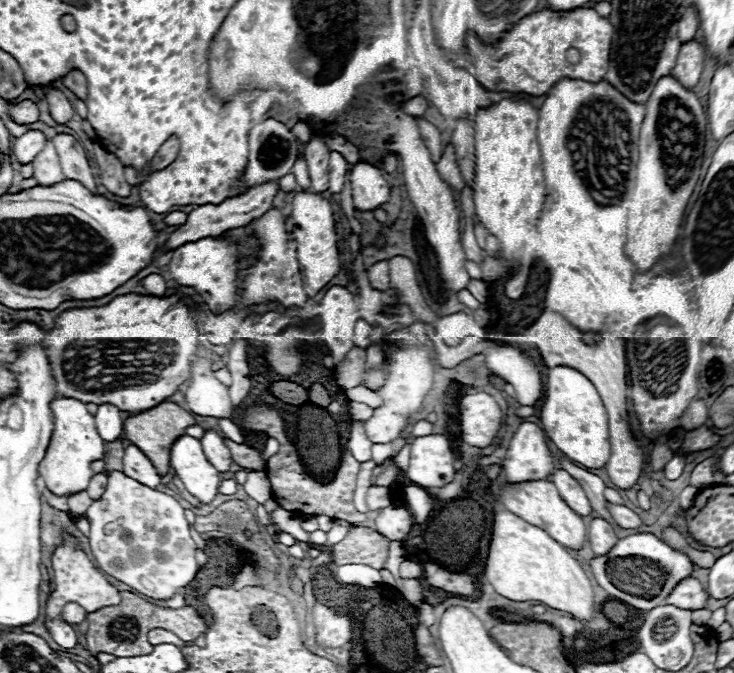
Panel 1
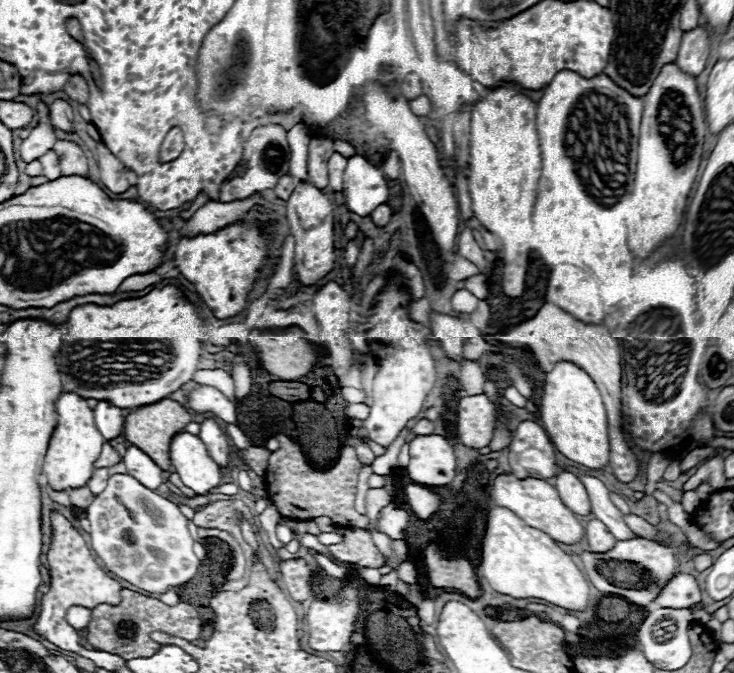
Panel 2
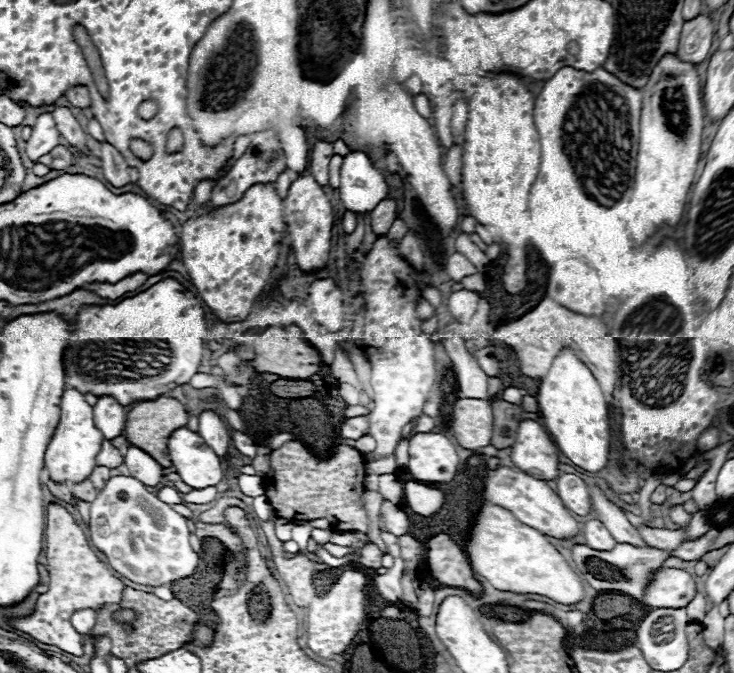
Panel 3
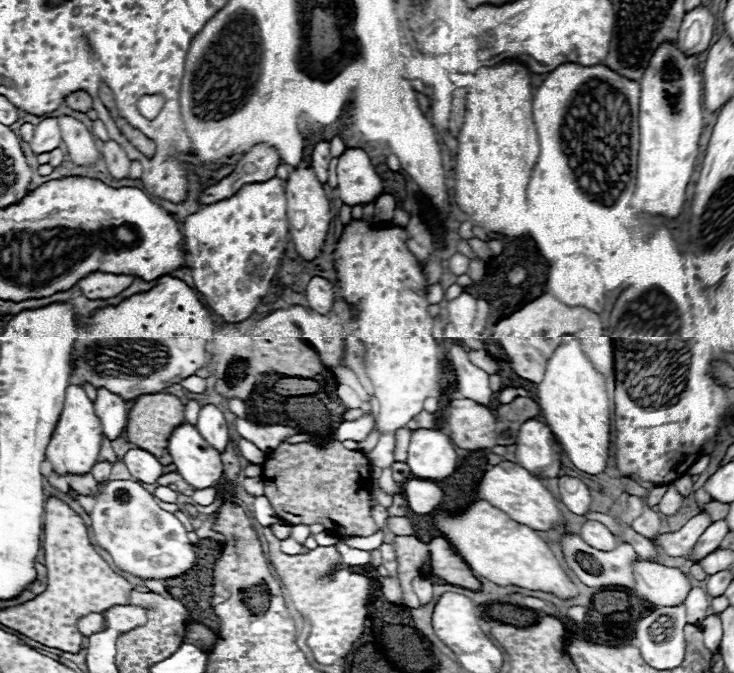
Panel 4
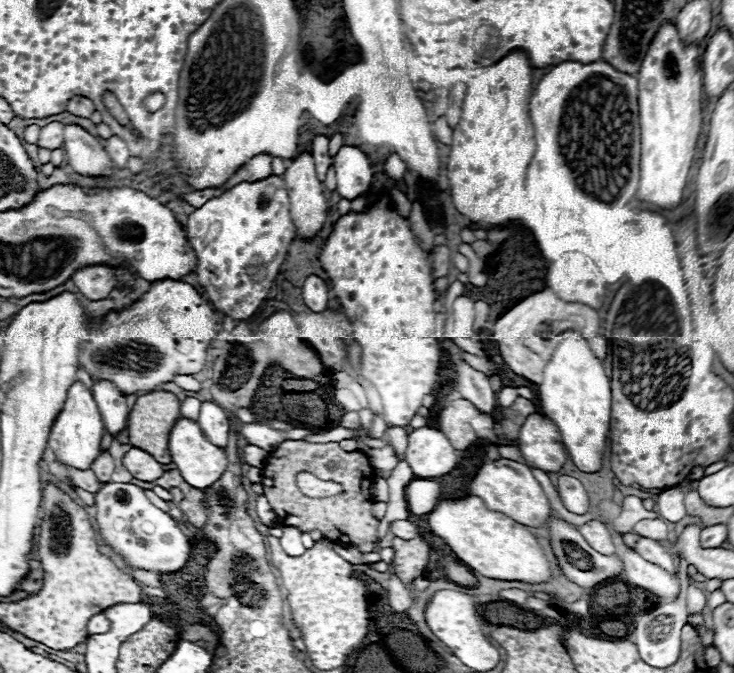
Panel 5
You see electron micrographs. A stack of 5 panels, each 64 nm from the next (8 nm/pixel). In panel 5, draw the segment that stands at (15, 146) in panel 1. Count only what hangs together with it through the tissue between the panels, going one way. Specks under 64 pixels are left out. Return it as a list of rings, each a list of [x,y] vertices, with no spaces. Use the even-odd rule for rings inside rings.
[[[50,122],[50,124],[40,128],[40,138],[36,142],[38,148],[54,150],[54,148],[60,148],[62,144],[64,144],[64,126],[62,126],[62,122]]]

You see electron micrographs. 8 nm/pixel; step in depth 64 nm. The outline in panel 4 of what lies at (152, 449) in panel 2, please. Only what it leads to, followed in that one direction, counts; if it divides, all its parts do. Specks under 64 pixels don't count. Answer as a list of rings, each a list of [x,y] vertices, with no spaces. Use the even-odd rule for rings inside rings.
[[[144,394],[142,398],[138,398],[132,406],[132,410],[128,412],[128,424],[126,424],[126,438],[128,442],[132,442],[134,446],[154,454],[158,458],[158,462],[162,466],[172,464],[172,458],[166,450],[168,446],[168,438],[172,434],[172,430],[176,426],[180,426],[184,422],[184,404],[172,396],[172,394]]]

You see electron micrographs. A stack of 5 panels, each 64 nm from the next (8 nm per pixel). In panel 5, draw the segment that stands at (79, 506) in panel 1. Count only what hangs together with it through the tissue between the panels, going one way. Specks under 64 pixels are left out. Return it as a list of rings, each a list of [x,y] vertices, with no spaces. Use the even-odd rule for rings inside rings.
[[[68,468],[68,478],[70,478],[72,486],[78,486],[78,488],[82,488],[86,492],[96,494],[100,490],[100,480],[94,476],[92,470],[74,470],[74,468]]]

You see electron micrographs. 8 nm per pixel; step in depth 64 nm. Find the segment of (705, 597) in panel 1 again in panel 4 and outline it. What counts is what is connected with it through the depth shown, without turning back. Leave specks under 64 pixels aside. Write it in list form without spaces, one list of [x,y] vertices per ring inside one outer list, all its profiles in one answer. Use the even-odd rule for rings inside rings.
[[[634,562],[634,574],[638,574],[636,594],[654,606],[678,606],[692,590],[688,576],[678,568],[656,562]]]

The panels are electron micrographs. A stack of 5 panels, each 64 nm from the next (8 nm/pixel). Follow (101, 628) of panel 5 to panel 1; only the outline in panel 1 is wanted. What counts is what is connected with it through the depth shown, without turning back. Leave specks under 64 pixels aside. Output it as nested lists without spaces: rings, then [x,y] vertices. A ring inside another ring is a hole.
[[[68,602],[64,608],[62,608],[62,620],[68,622],[68,624],[80,624],[84,618],[86,618],[86,610],[76,604],[76,602]]]

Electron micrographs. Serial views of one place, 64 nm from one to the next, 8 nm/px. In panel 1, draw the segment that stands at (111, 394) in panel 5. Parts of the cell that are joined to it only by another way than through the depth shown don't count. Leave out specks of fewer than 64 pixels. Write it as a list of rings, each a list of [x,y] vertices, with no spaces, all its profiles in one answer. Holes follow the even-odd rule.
[[[100,404],[94,418],[96,418],[96,430],[104,442],[114,442],[122,436],[122,418],[116,406]]]

